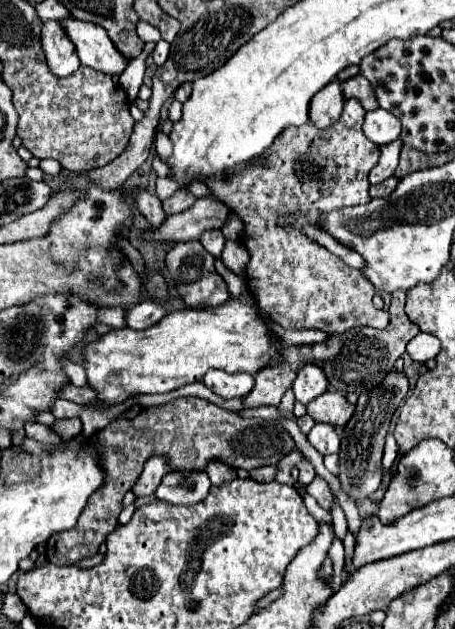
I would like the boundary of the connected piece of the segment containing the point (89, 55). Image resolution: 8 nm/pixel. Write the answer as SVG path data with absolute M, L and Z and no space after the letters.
M67 17L59 21L59 25L73 41L83 65L99 69L107 75L123 73L123 69L127 67L127 59L115 49L115 45L111 45L111 39L101 25L79 21L75 17Z

